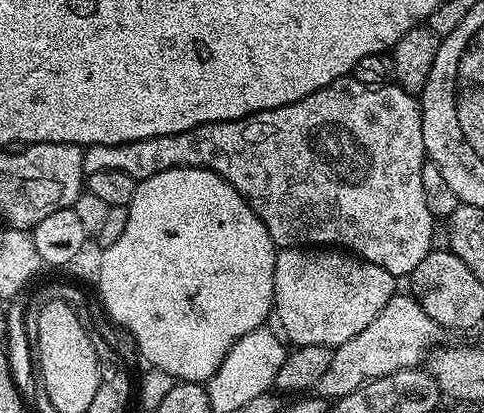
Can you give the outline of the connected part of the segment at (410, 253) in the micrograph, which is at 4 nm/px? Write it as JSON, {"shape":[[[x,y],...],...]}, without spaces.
{"shape":[[[351,76],[335,80],[331,84],[319,88],[319,92],[311,92],[311,96],[303,96],[303,100],[295,100],[286,106],[271,108],[258,114],[249,114],[245,118],[236,118],[230,122],[204,122],[203,125],[191,128],[187,132],[124,142],[118,146],[99,144],[98,146],[84,147],[84,173],[86,175],[118,170],[127,172],[127,176],[140,180],[180,166],[203,168],[215,172],[219,176],[223,176],[223,180],[227,180],[227,184],[231,184],[235,188],[235,192],[239,192],[239,196],[243,196],[243,200],[247,200],[247,204],[253,209],[255,216],[259,216],[259,220],[263,220],[274,246],[278,248],[287,246],[325,248],[332,244],[334,247],[344,248],[346,251],[365,258],[371,264],[379,264],[379,268],[387,268],[387,272],[391,272],[395,276],[412,275],[413,270],[419,268],[419,260],[423,260],[423,256],[427,256],[435,246],[435,242],[433,242],[435,219],[433,213],[427,209],[427,200],[423,197],[423,164],[425,161],[427,161],[427,155],[423,144],[420,101],[414,95],[406,92],[402,86],[396,84],[368,86]]]}

